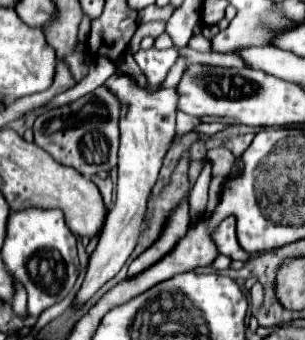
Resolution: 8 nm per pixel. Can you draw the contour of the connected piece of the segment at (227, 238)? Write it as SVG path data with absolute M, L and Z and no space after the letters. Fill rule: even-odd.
M227 217L215 231L213 235L215 243L217 243L217 249L219 253L223 255L229 255L231 259L239 259L239 261L247 261L251 255L247 251L241 249L241 245L237 243L237 237L235 237L235 217Z

